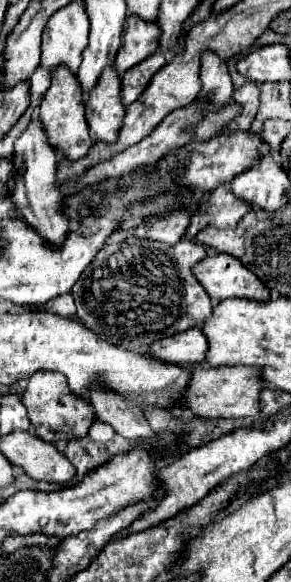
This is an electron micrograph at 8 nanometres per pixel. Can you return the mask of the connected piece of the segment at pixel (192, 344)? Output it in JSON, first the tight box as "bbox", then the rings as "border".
{"bbox":[149,328,207,364],"border":[[[191,328],[187,332],[169,336],[169,338],[161,338],[159,342],[153,342],[149,346],[149,354],[153,358],[161,358],[165,362],[171,364],[195,364],[195,362],[203,362],[205,354],[207,354],[207,338],[203,334],[203,328]]]}

